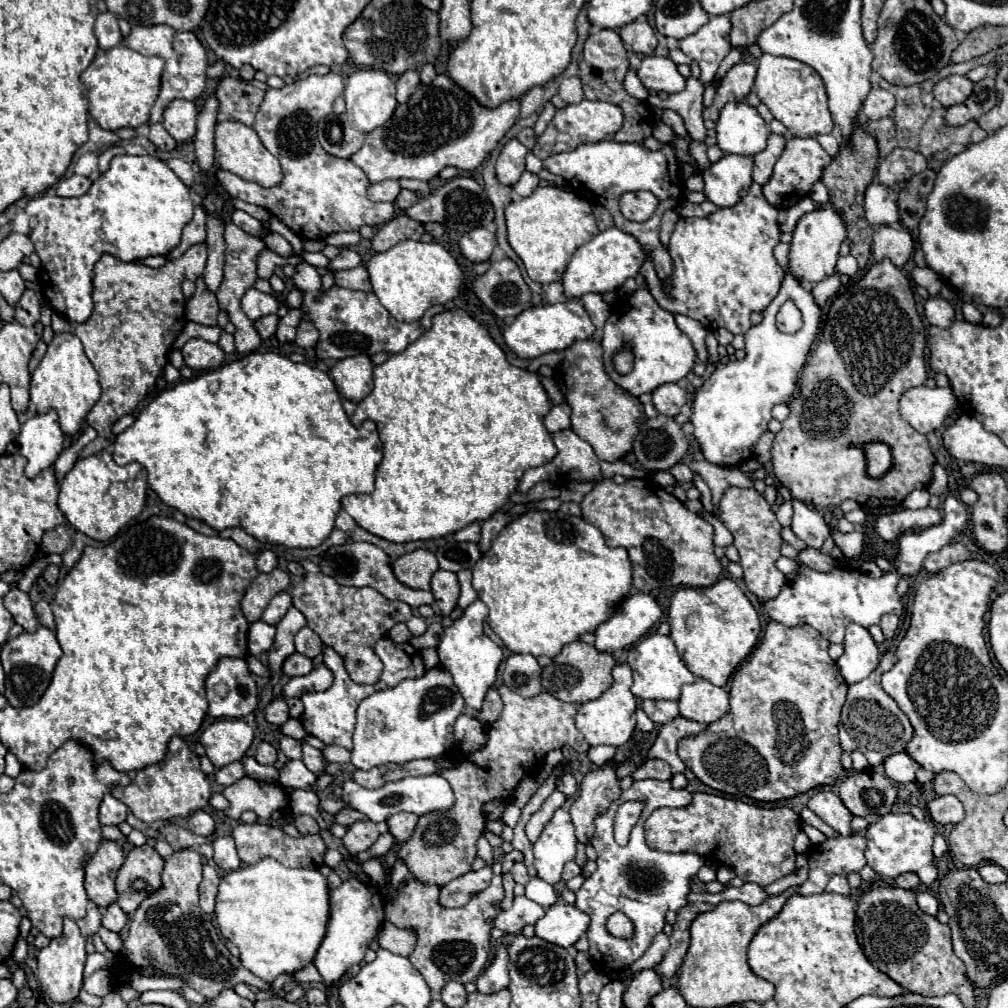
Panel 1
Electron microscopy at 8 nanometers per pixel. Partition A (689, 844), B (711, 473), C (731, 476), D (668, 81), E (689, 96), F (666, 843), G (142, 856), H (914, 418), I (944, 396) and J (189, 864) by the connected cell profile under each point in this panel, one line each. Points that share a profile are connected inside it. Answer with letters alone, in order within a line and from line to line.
A F
B C
D
E
G
H I
J

